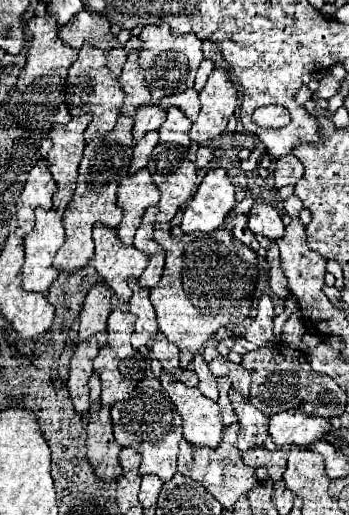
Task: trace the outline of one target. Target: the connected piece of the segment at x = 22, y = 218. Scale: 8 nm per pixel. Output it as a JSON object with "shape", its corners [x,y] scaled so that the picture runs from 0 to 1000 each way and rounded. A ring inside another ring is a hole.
{"shape":[[[115,309],[92,332],[86,344],[46,390],[46,417],[52,437],[69,452],[80,452],[97,441],[97,406],[143,406],[149,402],[149,379],[160,375],[160,351],[138,332],[132,309]]]}

